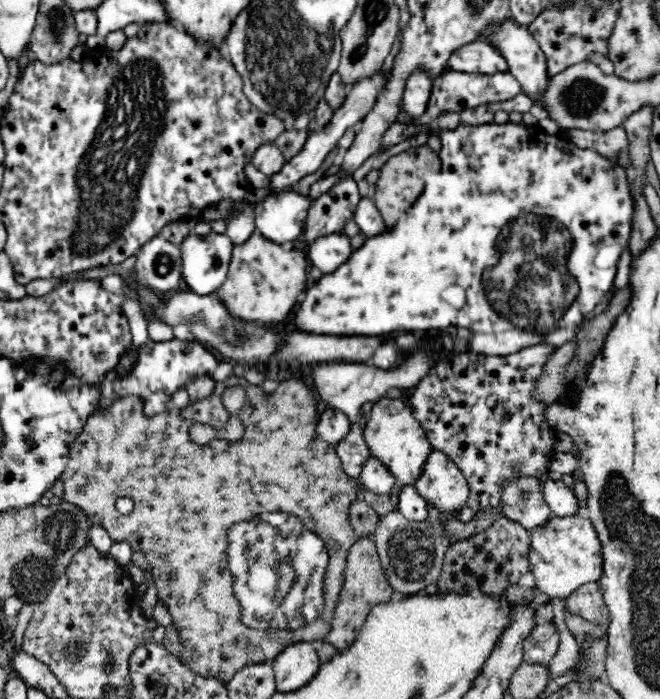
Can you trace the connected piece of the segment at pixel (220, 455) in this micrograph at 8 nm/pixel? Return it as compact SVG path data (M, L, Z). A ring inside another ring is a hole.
M231 376L224 382L217 382L211 395L201 400L189 402L186 408L180 409L172 406L164 412L157 412L152 417L146 417L144 415L144 401L142 401L142 397L138 397L138 395L128 395L127 397L116 399L110 406L89 416L83 426L82 432L79 432L78 436L68 446L69 455L67 456L66 468L61 474L61 480L64 485L64 500L82 509L86 516L89 517L89 521L96 525L96 527L106 528L112 541L126 541L132 546L132 551L140 551L144 554L148 564L152 567L152 577L156 583L156 587L158 586L157 600L160 600L166 608L188 608L188 606L192 606L192 601L190 604L186 604L188 598L184 596L184 592L188 592L186 588L190 586L190 584L186 584L186 582L188 582L188 576L192 576L188 568L200 568L200 588L198 588L197 594L200 596L200 600L202 600L202 604L204 604L206 610L214 612L214 614L212 614L212 620L214 620L214 622L208 622L208 628L206 628L206 622L202 622L202 624L182 624L182 622L178 622L178 620L180 620L180 614L182 614L182 620L184 620L184 616L188 616L190 612L167 610L170 612L168 615L173 618L174 628L176 628L178 634L180 634L180 638L202 636L202 634L208 630L208 640L180 640L180 644L184 649L182 650L182 656L180 656L182 660L185 660L183 665L200 676L206 678L220 678L227 683L244 667L262 663L270 664L280 652L286 651L286 648L289 648L291 645L302 643L303 641L308 643L324 641L328 630L330 630L338 596L340 596L345 582L344 572L347 568L347 556L350 548L354 546L354 542L359 538L357 533L353 530L352 525L350 525L350 506L354 504L354 501L358 500L361 485L359 479L352 478L344 472L341 458L336 452L336 447L333 444L327 443L317 433L317 424L321 414L318 412L318 408L316 392L313 390L313 387L305 383L302 378L282 381L273 393L266 393L262 385L249 383L244 377L238 378ZM232 385L242 385L246 387L246 402L244 402L244 406L239 410L239 418L245 428L244 435L237 442L228 442L225 439L214 438L207 444L194 443L188 433L190 432L190 426L192 426L192 424L196 424L196 422L200 422L200 424L210 424L212 428L220 430L220 428L224 428L226 422L230 420L232 414L228 412L224 408L224 404L222 404L222 393L224 392L224 388ZM118 498L131 498L133 500L134 509L127 516L121 515L116 509L116 500L118 500ZM276 510L296 514L296 516L306 524L307 531L318 534L322 540L324 540L325 551L328 552L329 566L327 567L328 571L324 576L322 584L324 588L324 590L322 590L324 591L324 608L322 608L322 614L320 614L314 622L306 624L303 629L299 630L290 630L289 628L280 630L279 628L273 627L268 628L268 630L258 630L257 628L248 628L245 624L242 624L239 619L240 606L238 606L238 602L236 602L236 598L234 598L234 592L232 592L232 582L234 582L234 580L232 580L232 574L230 574L228 568L226 568L226 556L224 556L224 552L226 552L226 546L228 546L228 542L226 542L226 530L228 530L228 526L234 524L234 522L240 522L240 520L248 520L248 518L252 518L254 514L260 514L260 512L276 512Z

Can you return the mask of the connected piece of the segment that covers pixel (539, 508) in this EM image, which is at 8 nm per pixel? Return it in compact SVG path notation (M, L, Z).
M522 475L501 484L502 515L532 532L554 516L544 501L542 478Z

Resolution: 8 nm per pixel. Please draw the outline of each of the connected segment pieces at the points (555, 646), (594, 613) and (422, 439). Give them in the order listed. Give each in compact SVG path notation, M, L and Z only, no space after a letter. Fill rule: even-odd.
M554 621L538 624L524 642L524 661L548 667L559 650L560 633Z
M598 583L584 584L565 599L565 604L573 614L579 614L592 624L608 625L606 601Z
M384 396L373 403L371 418L363 426L364 441L370 449L371 456L378 458L386 465L390 474L394 475L398 485L415 484L422 474L422 466L426 464L433 446L411 407L402 399Z

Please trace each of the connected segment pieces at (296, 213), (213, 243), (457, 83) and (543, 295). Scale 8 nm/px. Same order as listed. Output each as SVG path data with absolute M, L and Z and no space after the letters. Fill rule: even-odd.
M292 191L253 204L255 232L275 243L300 243L312 200Z
M214 229L204 235L193 235L191 232L180 244L183 286L202 296L216 292L226 280L234 246L234 242L223 230Z
M451 71L450 73L447 73L444 76L440 76L438 78L436 78L436 80L434 80L433 83L433 88L431 89L431 96L429 99L429 104L428 104L428 109L426 109L426 112L424 112L424 114L422 114L422 116L420 116L420 118L410 118L407 115L407 112L402 109L402 104L401 104L401 109L400 112L398 112L398 116L396 116L396 121L400 122L400 123L406 123L408 125L418 125L418 127L420 127L420 130L424 131L424 130L429 130L430 128L432 128L433 125L436 126L436 119L438 114L440 114L441 112L458 112L459 114L464 111L464 110L473 110L474 108L478 108L478 106L480 106L480 104L492 104L492 103L505 103L505 102L513 102L516 99L516 96L518 96L518 94L521 94L521 85L519 84L519 82L514 78L514 75L510 74L509 72L498 72L497 74L481 74L481 73L464 73L464 72L454 72Z
M509 120L503 124L471 125L460 121L454 129L441 129L439 137L442 147L438 156L442 161L442 174L438 180L434 178L426 182L424 194L412 203L393 227L382 234L367 237L363 245L354 250L332 274L323 274L317 281L309 283L291 315L297 329L323 335L378 336L398 330L405 333L455 326L469 335L524 328L537 330L545 336L555 329L582 322L602 302L602 296L614 284L617 262L622 251L629 246L633 227L634 203L626 181L626 170L610 163L593 149L578 147L563 135L547 134L538 124L512 123Z

